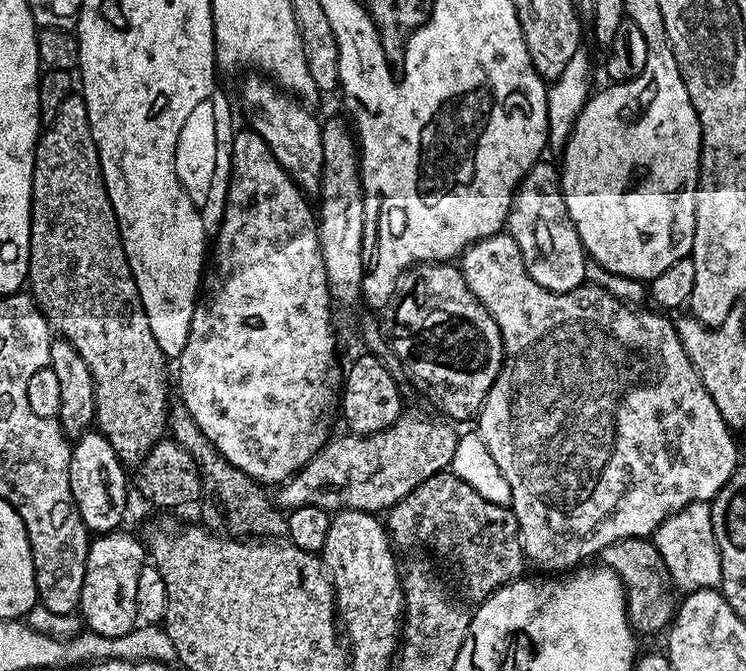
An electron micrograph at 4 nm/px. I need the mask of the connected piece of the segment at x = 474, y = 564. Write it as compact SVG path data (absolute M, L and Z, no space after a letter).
M451 470L426 478L406 498L387 509L386 527L397 549L433 544L444 552L452 552L468 579L468 592L476 602L488 599L503 584L525 575L526 557L520 545L520 527L511 507L496 505L482 498Z

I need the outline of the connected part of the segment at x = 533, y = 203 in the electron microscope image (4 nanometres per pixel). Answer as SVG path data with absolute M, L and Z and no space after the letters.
M548 158L537 162L521 180L512 199L506 232L518 242L526 270L538 286L551 292L569 292L585 283L589 261L566 210L564 192L560 188L560 168L552 165Z

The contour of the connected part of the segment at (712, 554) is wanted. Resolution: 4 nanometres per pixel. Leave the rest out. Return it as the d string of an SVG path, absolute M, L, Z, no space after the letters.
M711 503L691 504L666 518L656 527L654 543L681 593L697 592L703 588L719 589L722 562L714 538Z

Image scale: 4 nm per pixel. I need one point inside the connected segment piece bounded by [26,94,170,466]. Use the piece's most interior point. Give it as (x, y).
(77, 267)

